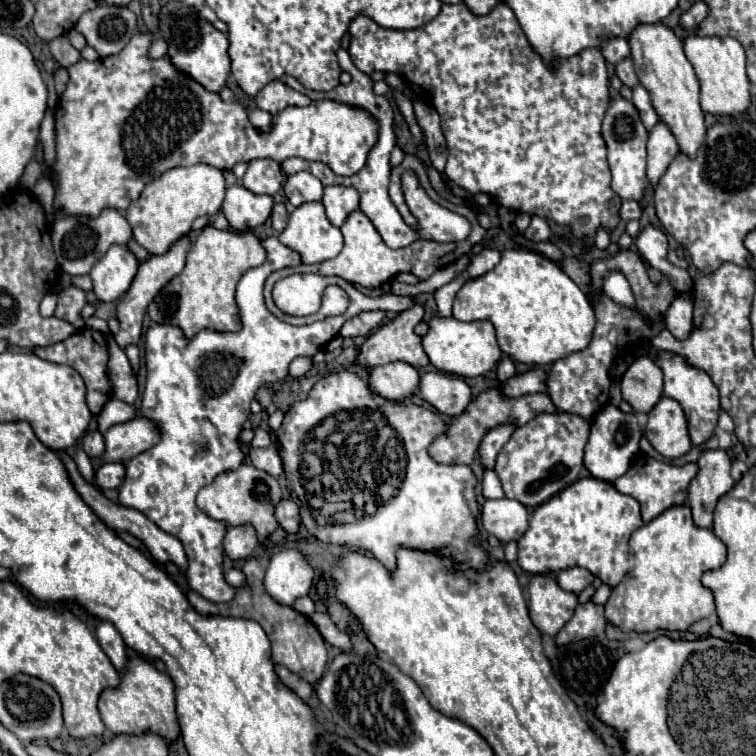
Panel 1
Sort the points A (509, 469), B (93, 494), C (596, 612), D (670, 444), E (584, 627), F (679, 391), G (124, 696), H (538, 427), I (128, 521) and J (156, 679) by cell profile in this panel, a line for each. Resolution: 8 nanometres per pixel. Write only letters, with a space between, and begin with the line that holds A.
A H
B I
C E
D
F
G J

